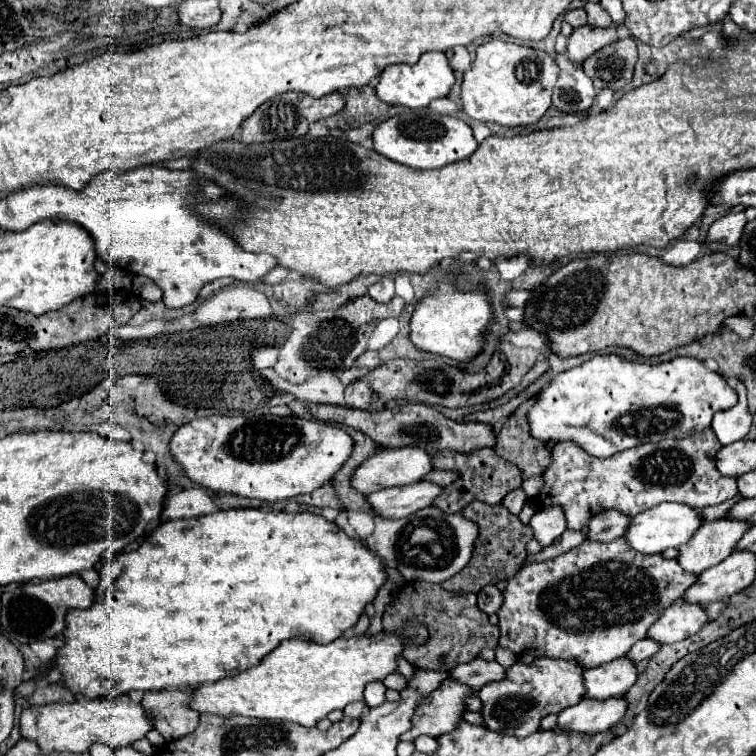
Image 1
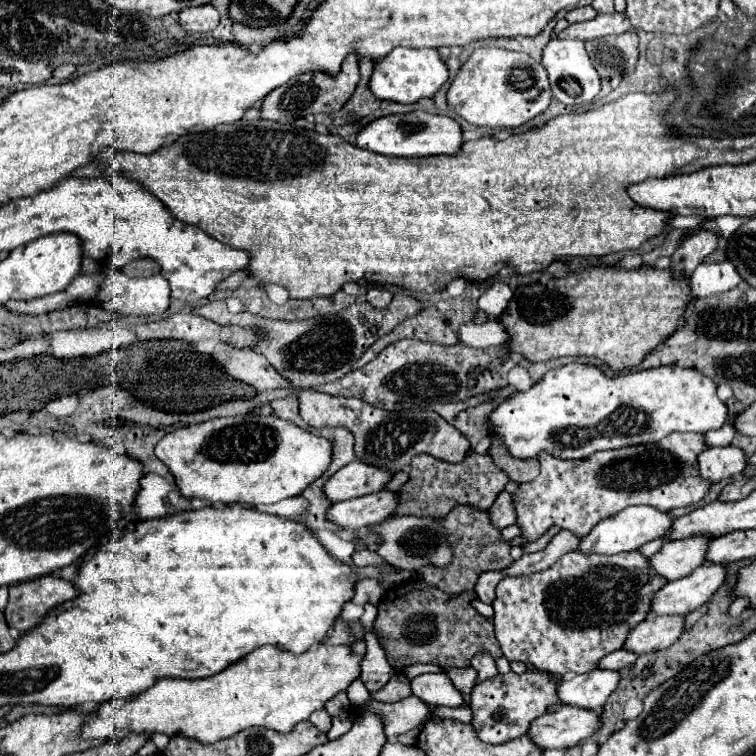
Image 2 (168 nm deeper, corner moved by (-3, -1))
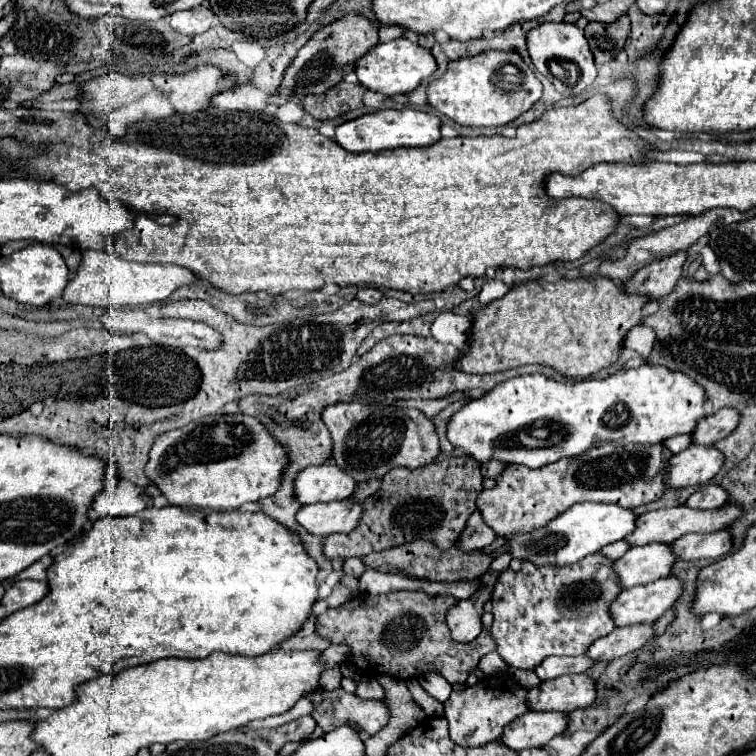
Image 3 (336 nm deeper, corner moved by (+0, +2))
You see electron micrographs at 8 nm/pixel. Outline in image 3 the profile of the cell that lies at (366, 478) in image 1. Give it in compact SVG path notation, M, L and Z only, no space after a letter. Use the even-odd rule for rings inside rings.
M333 461L303 469L295 481L295 497L303 505L347 499L355 489L357 481L353 481L353 477L349 477Z

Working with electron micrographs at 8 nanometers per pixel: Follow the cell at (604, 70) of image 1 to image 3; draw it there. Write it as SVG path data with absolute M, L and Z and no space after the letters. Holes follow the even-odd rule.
M619 17L613 25L601 25L601 23L589 23L585 29L585 39L589 41L589 47L593 51L595 63L603 65L615 59L621 49L625 49L625 43L631 33L631 21L629 17Z

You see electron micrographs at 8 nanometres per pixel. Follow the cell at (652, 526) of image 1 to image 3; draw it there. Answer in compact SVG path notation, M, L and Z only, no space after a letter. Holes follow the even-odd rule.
M577 503L567 509L557 519L553 519L545 529L535 529L533 533L509 537L509 551L521 561L533 561L535 565L573 565L583 557L601 551L605 545L625 539L637 527L637 515L631 509L613 503Z

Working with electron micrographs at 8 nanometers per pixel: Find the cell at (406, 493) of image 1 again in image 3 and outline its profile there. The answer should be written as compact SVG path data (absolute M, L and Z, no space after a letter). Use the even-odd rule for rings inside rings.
M355 499L303 505L297 513L297 521L313 535L327 537L331 533L349 533L359 525L363 517L363 505Z

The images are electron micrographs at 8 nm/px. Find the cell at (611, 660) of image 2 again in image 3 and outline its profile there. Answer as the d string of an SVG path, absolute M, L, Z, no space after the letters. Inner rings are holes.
M587 655L581 657L549 657L545 659L541 665L535 667L535 673L541 681L559 677L559 675L569 675L569 673L585 673L587 669L591 669L597 661L595 659L587 659Z

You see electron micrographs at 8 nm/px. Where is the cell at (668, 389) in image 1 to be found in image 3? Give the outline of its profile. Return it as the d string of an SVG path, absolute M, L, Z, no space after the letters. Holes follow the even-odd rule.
M659 365L623 369L605 379L585 381L555 381L543 373L531 373L499 383L487 395L463 405L461 411L457 411L447 425L447 437L457 449L475 457L479 463L497 459L505 463L521 463L527 467L545 467L563 457L575 457L603 443L645 445L665 441L673 435L693 433L697 421L707 417L703 403L705 389L701 389L697 381L681 371L671 371Z

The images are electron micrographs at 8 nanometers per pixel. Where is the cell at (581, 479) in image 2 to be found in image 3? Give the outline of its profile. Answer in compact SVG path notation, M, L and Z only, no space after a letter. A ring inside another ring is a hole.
M605 443L577 457L561 459L539 469L529 469L525 465L509 465L505 473L497 477L497 487L485 489L481 497L477 497L477 509L483 513L487 525L501 537L541 529L575 503L617 503L621 507L635 509L639 505L663 497L667 489L665 475L669 475L671 457L673 453L663 443Z

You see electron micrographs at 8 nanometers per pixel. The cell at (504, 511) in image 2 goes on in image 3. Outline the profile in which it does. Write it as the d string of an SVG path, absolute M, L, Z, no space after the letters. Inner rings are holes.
M475 511L469 517L469 521L459 537L459 545L463 549L483 549L483 547L491 545L495 541L495 537L497 535L493 533L493 529L489 529L489 525L483 521L481 511Z

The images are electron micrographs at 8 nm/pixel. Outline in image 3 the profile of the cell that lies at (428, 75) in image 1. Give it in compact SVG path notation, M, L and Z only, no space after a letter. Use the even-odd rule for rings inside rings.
M403 37L389 41L389 43L375 45L355 65L355 73L359 77L359 83L365 89L377 91L377 93L383 93L389 97L401 95L401 93L411 93L413 89L417 89L421 85L421 81L431 77L435 71L437 71L437 63L435 63L435 57L431 55L431 51L421 47L419 43L413 43L413 41L403 39Z

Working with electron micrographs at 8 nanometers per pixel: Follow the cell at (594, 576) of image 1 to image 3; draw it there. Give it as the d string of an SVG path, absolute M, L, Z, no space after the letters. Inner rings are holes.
M593 553L593 557L585 557L585 561L579 561L577 565L537 567L531 561L525 561L519 571L507 569L499 575L491 597L495 615L491 635L497 643L497 653L507 665L517 669L535 669L545 657L551 655L585 655L593 641L605 637L613 631L613 627L617 627L609 609L621 591L623 587L613 569L613 561L601 553Z

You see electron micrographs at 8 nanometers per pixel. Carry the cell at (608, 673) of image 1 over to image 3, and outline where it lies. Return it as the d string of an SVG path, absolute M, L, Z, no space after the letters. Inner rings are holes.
M587 673L561 675L543 681L539 687L529 689L531 711L563 711L571 713L579 707L593 705L597 697L595 679Z

